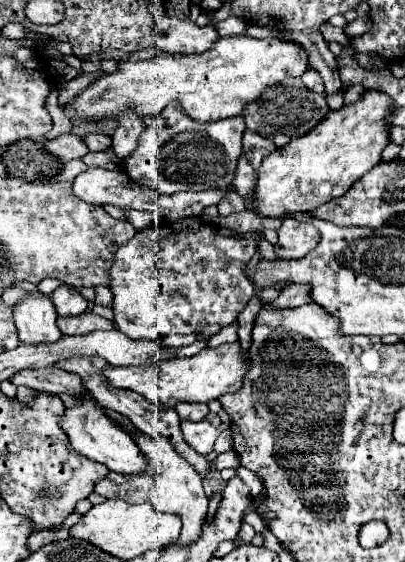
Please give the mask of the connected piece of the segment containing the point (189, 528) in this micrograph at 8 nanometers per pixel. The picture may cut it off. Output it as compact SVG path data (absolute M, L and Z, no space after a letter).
M132 436L136 440L136 444L140 446L140 450L148 456L150 466L160 472L160 478L156 484L160 486L152 486L150 490L150 504L158 510L158 512L170 512L170 514L178 514L182 520L182 532L176 540L172 540L172 546L190 546L194 544L200 534L202 534L202 526L206 520L206 510L208 510L208 498L204 494L202 488L202 478L196 474L196 470L182 458L178 456L178 452L172 448L172 444L166 438L150 438L150 436Z

